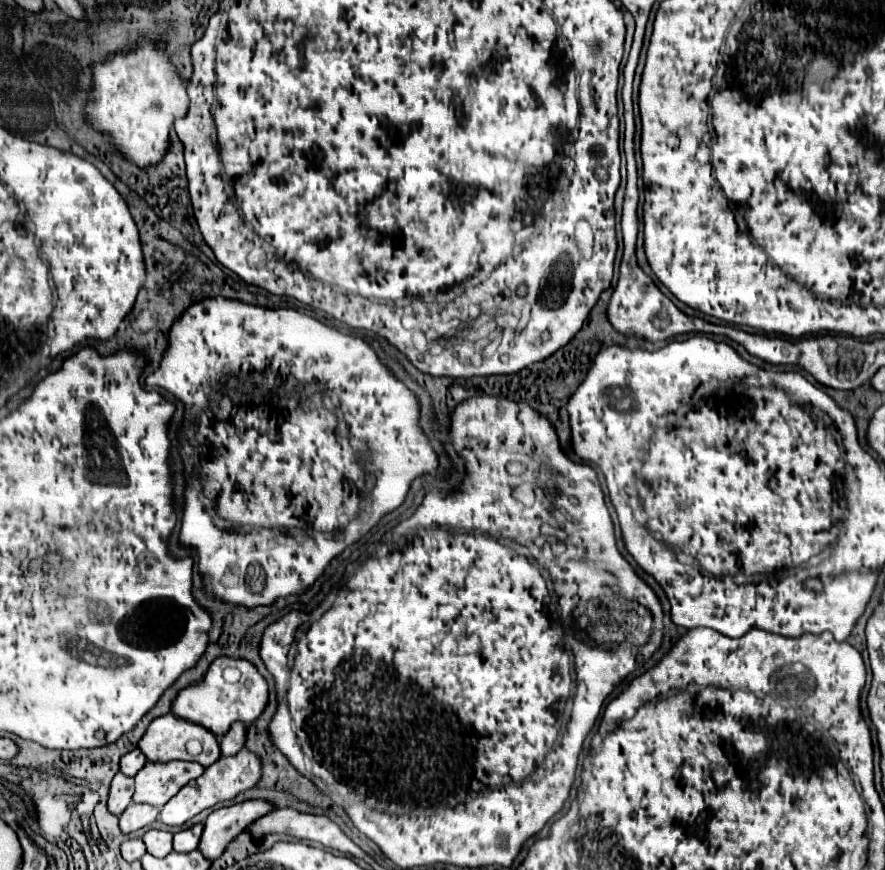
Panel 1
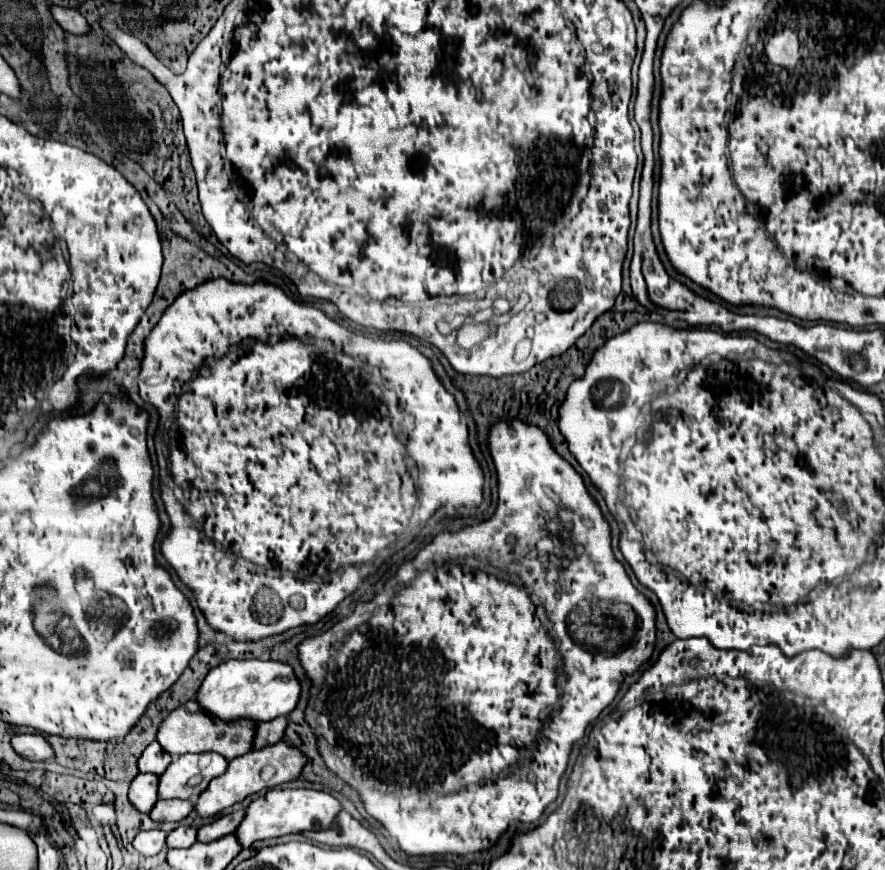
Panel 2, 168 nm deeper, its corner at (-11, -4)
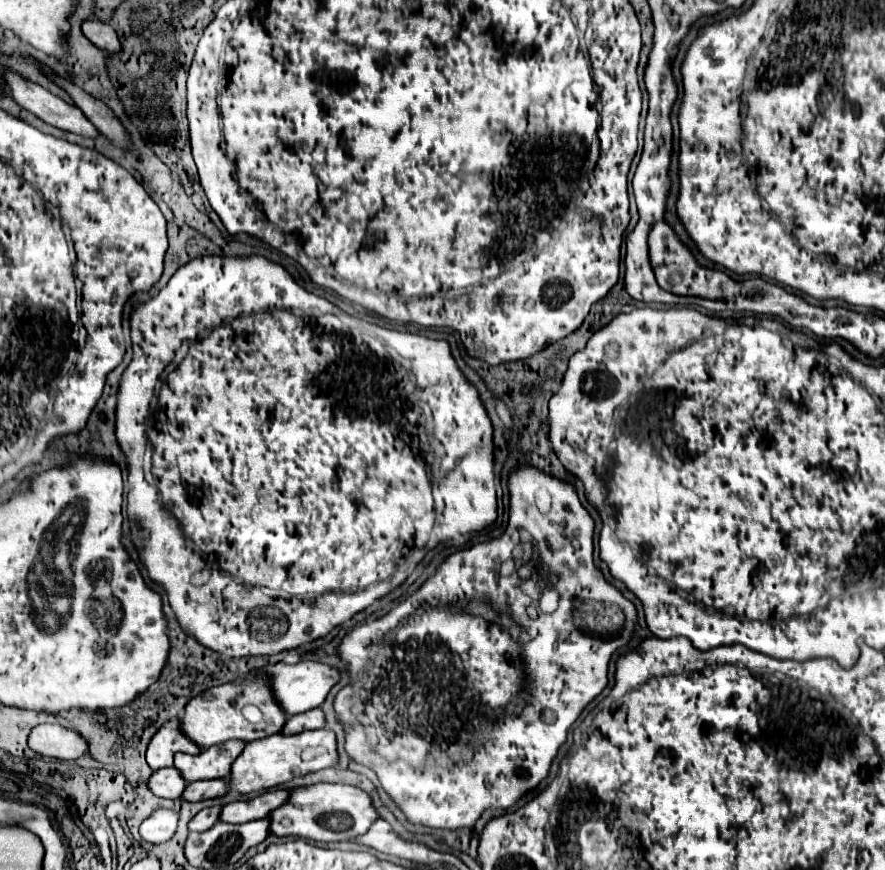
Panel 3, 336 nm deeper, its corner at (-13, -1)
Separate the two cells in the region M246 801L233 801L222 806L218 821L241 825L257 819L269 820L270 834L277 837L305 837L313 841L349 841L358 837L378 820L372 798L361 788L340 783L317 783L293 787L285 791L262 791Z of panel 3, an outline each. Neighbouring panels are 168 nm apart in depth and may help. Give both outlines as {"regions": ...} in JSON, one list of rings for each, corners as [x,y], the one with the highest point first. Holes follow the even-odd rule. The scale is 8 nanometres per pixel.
{"regions":[[[[321,782],[288,789],[286,802],[270,810],[266,820],[269,820],[270,834],[277,837],[295,835],[313,841],[349,841],[365,833],[378,820],[379,814],[373,805],[370,795],[361,788]]],[[[273,790],[262,791],[261,795],[257,795],[246,801],[233,801],[222,806],[218,821],[231,825],[241,825],[248,821],[264,819],[270,810],[280,806],[282,802],[286,802],[288,791]]]]}

